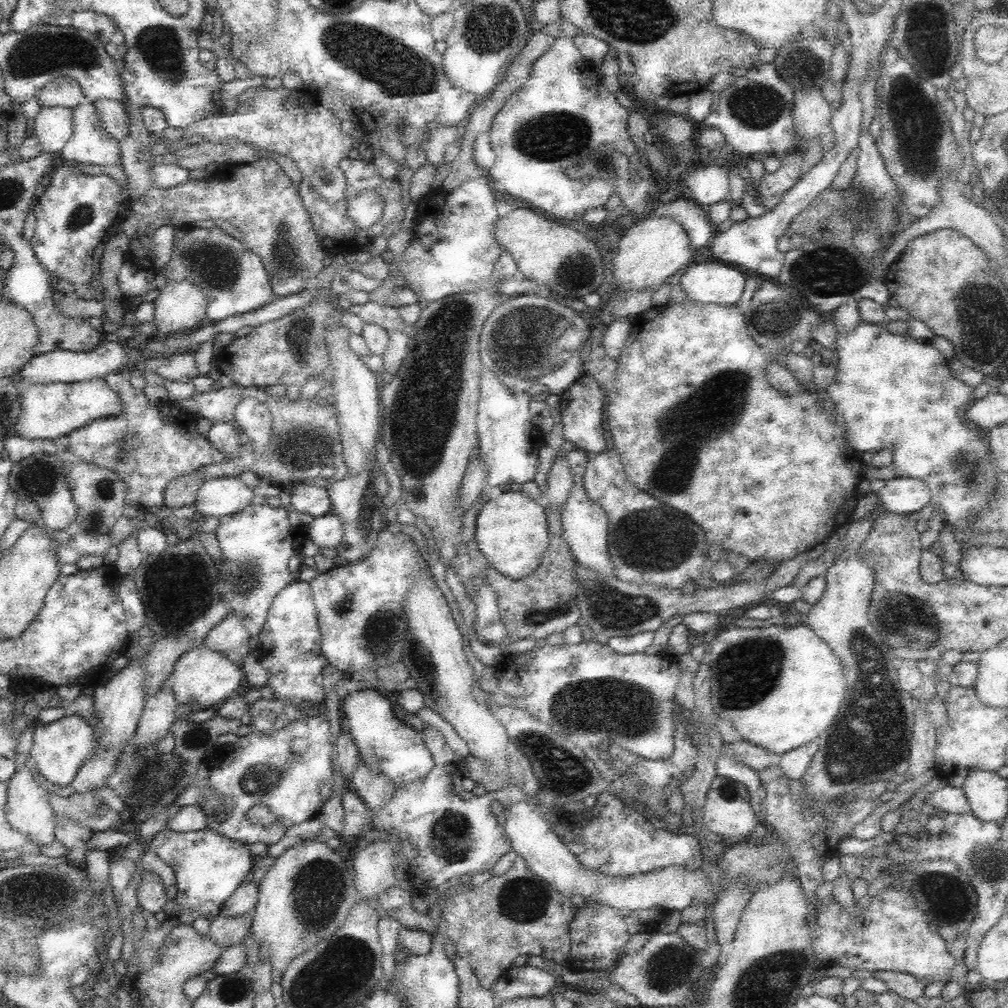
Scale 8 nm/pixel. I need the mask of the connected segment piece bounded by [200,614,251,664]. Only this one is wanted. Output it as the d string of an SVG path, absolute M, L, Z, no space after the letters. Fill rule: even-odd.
M230 614L212 628L209 634L203 638L200 646L222 653L227 659L234 661L234 663L242 664L243 658L247 656L251 650L250 633L248 633L246 627L242 625L240 617Z

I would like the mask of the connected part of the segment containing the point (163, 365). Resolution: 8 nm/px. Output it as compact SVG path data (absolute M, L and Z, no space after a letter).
M176 351L167 359L166 357L147 359L142 362L141 367L155 370L162 378L173 382L188 383L199 376L198 364L192 352Z

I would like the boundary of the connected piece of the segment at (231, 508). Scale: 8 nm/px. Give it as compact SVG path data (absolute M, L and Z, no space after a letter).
M238 476L206 478L198 489L195 507L199 517L230 516L252 502L252 488Z

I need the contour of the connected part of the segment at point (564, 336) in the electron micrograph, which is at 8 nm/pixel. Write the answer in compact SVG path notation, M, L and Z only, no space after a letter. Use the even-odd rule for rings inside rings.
M530 294L510 297L490 314L479 335L481 366L494 370L510 391L525 392L534 385L542 384L548 387L547 395L554 400L584 374L580 350L589 338L590 330L571 307L566 309L562 303L558 304L558 300L546 300Z

